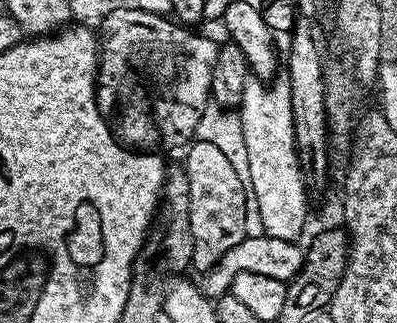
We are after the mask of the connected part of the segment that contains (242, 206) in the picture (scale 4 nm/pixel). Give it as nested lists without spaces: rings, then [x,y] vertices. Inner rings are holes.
[[[193,140],[186,153],[188,158],[182,162],[182,168],[190,183],[190,231],[194,235],[191,268],[203,271],[214,267],[230,247],[238,247],[246,237],[246,199],[250,193],[218,147]]]

